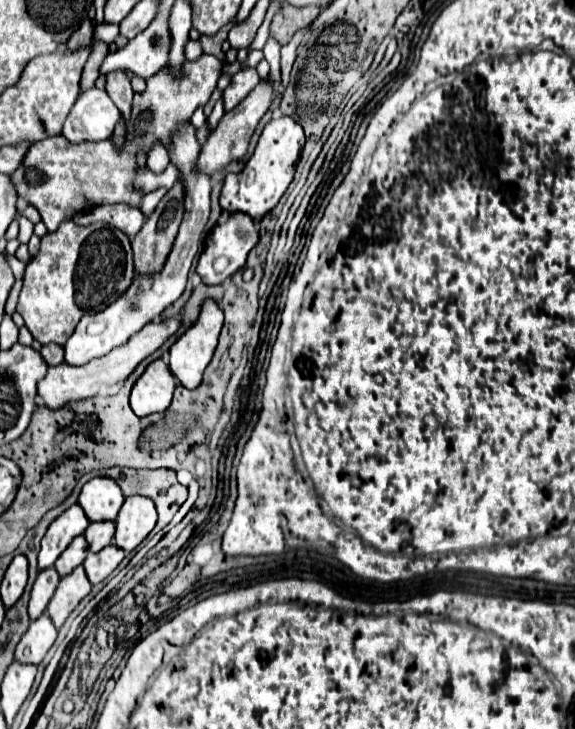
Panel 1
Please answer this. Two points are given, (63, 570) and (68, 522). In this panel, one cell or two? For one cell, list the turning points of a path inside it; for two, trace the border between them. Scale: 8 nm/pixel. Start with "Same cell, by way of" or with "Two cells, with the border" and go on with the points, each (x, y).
Two cells, with the border (54, 567), (60, 554), (68, 548), (72, 540), (84, 535)

